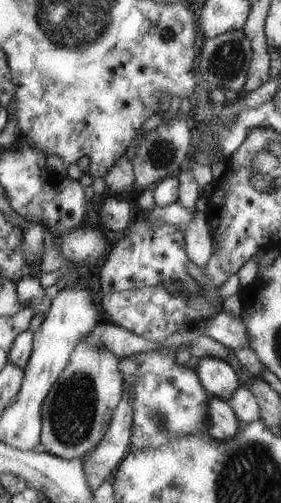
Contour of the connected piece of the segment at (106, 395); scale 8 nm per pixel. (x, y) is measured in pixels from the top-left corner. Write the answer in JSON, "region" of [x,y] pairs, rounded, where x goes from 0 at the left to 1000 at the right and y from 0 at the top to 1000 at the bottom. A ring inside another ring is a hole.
{"region":[[[299,666],[267,686],[249,704],[238,728],[217,740],[217,748],[189,761],[174,783],[149,803],[149,861],[142,881],[160,891],[160,901],[231,915],[292,913],[317,895],[335,893],[374,867],[388,851],[406,811],[416,811],[434,789],[441,755],[420,738],[427,712],[399,702],[395,694],[331,690]]]}

